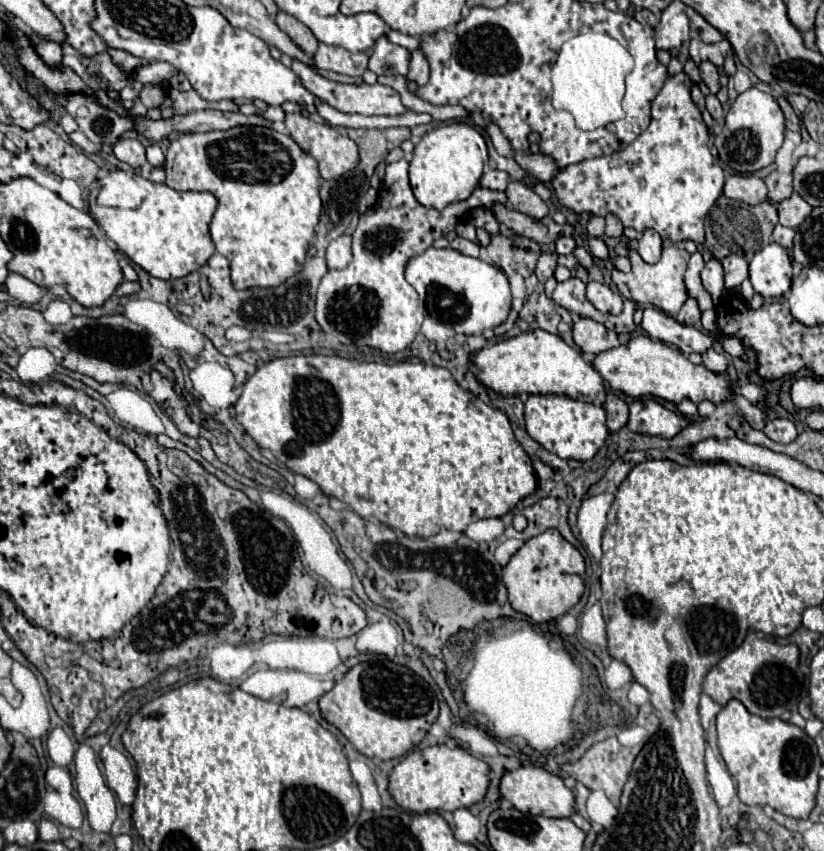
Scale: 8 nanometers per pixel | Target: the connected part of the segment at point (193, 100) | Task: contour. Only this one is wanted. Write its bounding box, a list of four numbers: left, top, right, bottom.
[168,88,238,114]

